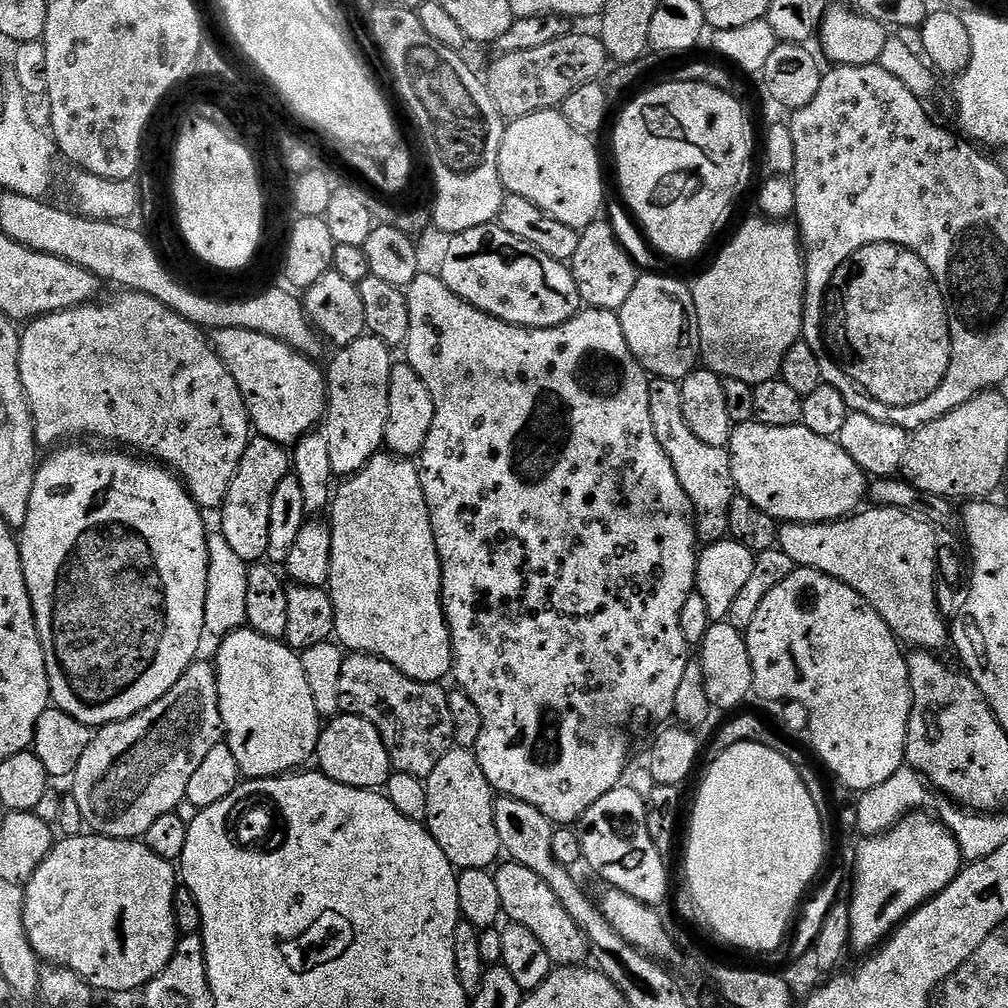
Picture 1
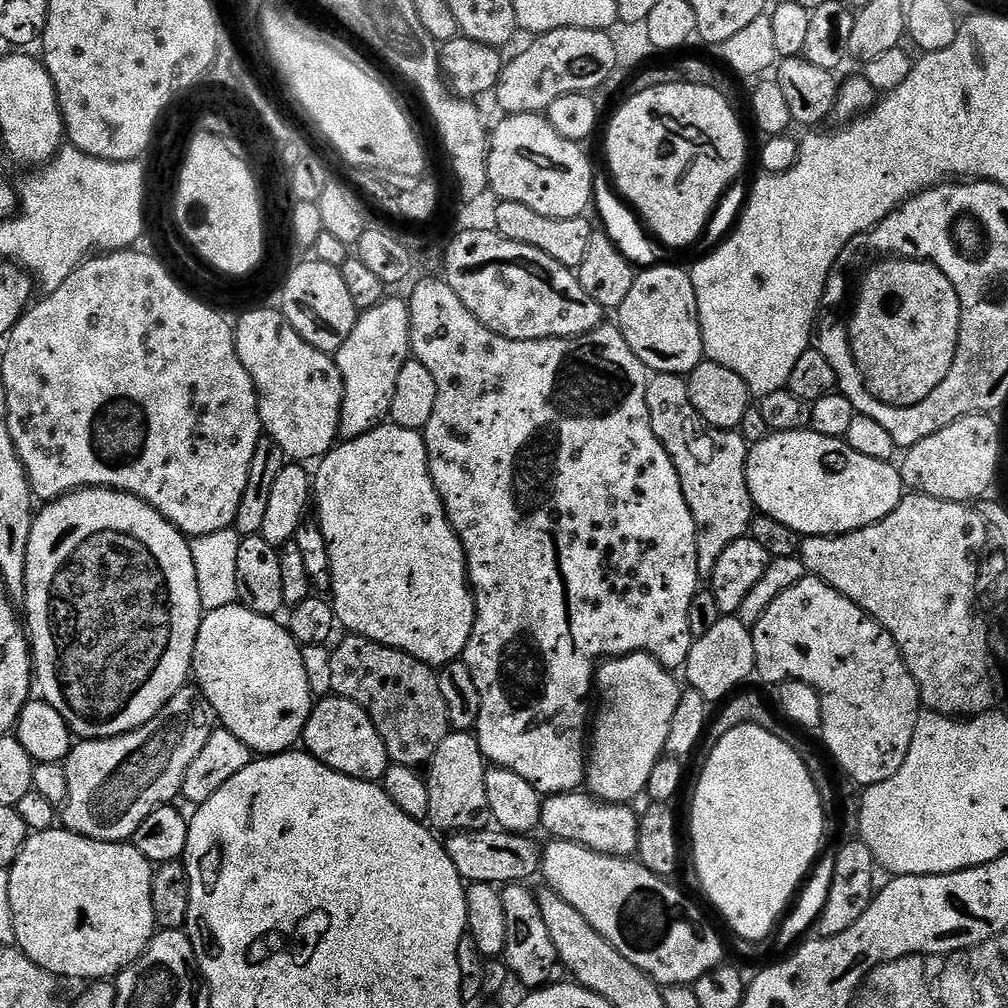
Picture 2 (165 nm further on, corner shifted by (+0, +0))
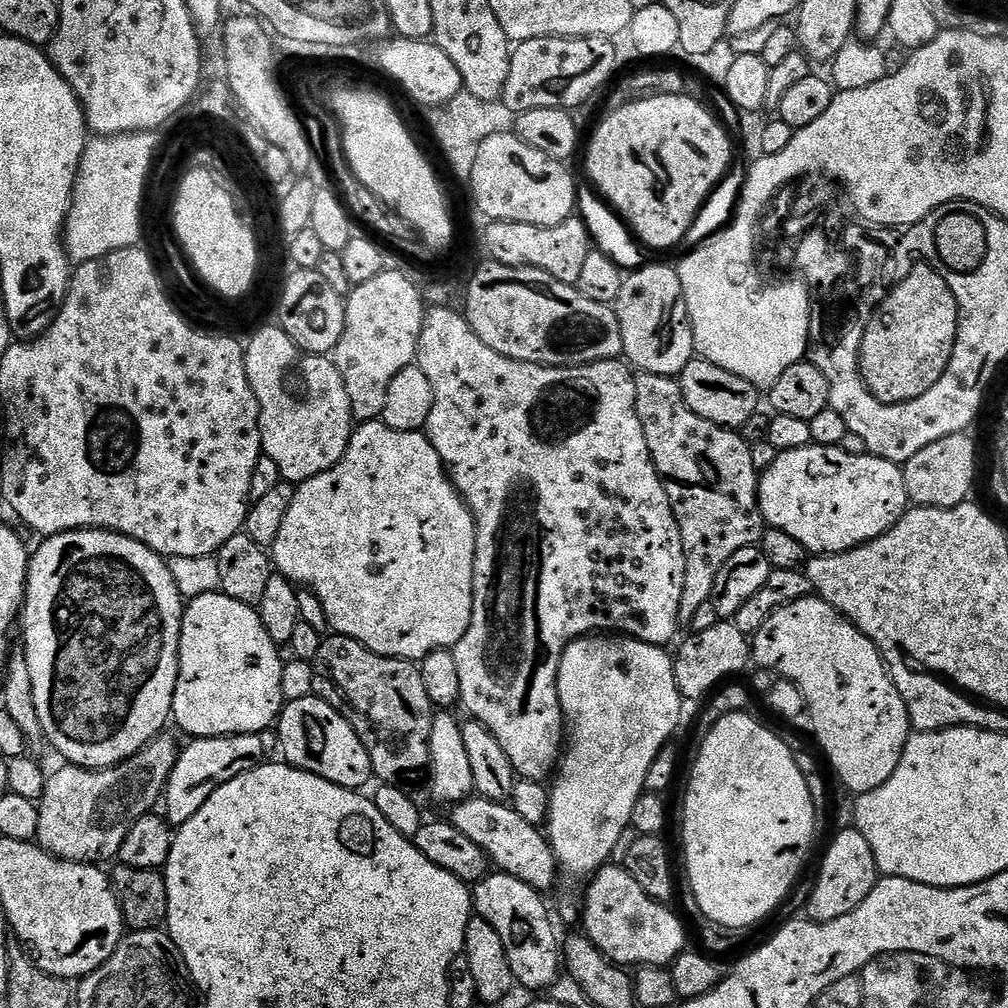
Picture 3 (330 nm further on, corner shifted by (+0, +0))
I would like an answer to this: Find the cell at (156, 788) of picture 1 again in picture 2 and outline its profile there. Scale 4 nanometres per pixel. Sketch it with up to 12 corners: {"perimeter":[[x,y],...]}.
{"perimeter":[[199,687],[80,740],[63,827],[131,841],[217,727]]}

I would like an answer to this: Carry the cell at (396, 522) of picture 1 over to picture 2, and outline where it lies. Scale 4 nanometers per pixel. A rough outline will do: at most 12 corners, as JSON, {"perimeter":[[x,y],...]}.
{"perimeter":[[423,435],[314,468],[341,629],[439,670],[476,621]]}

